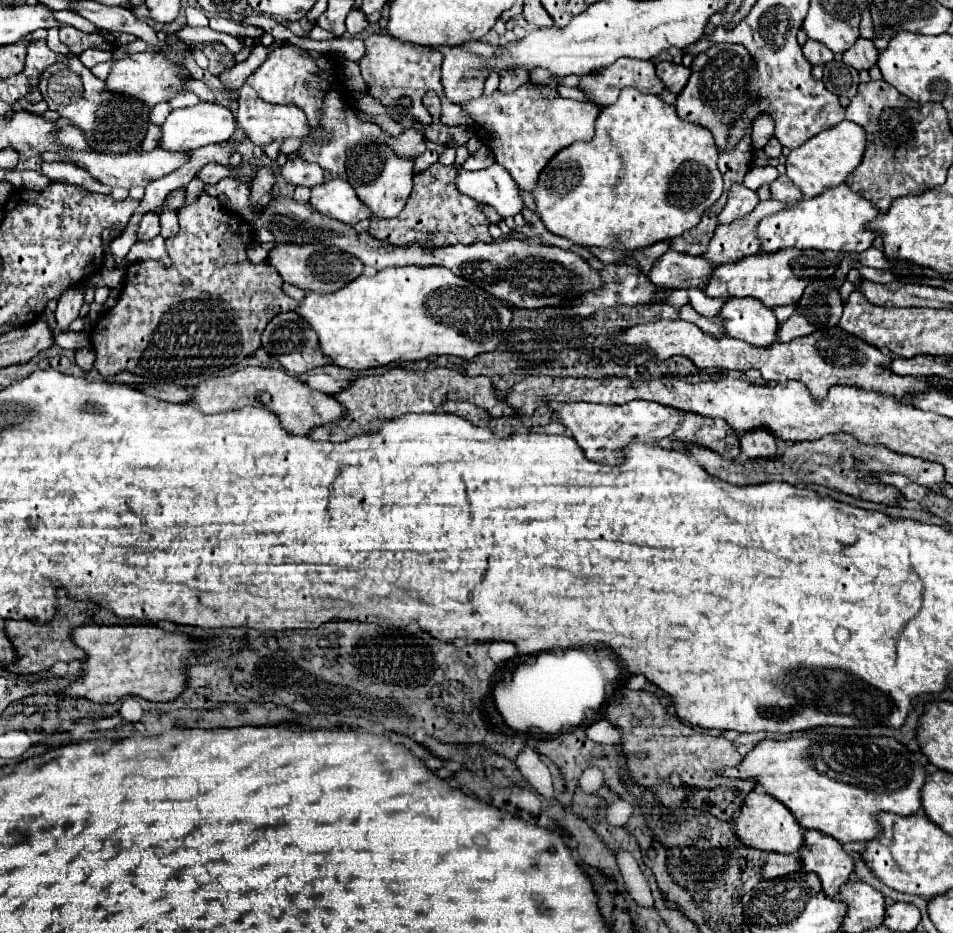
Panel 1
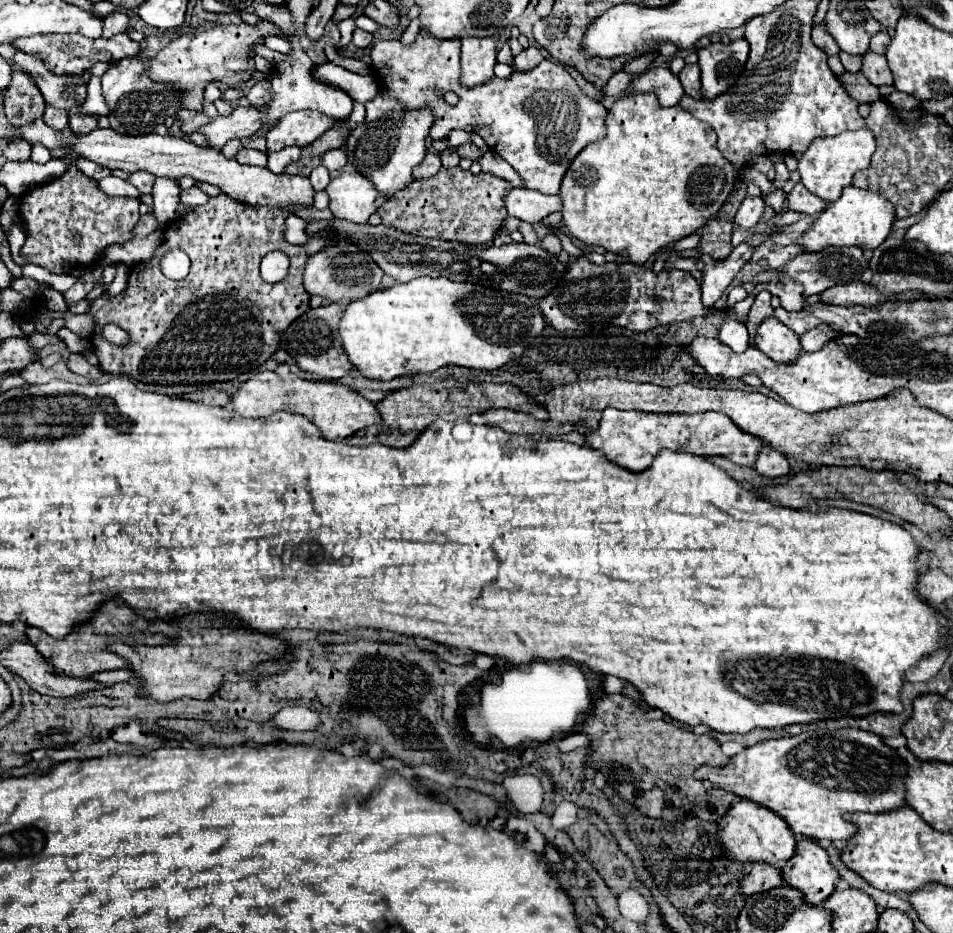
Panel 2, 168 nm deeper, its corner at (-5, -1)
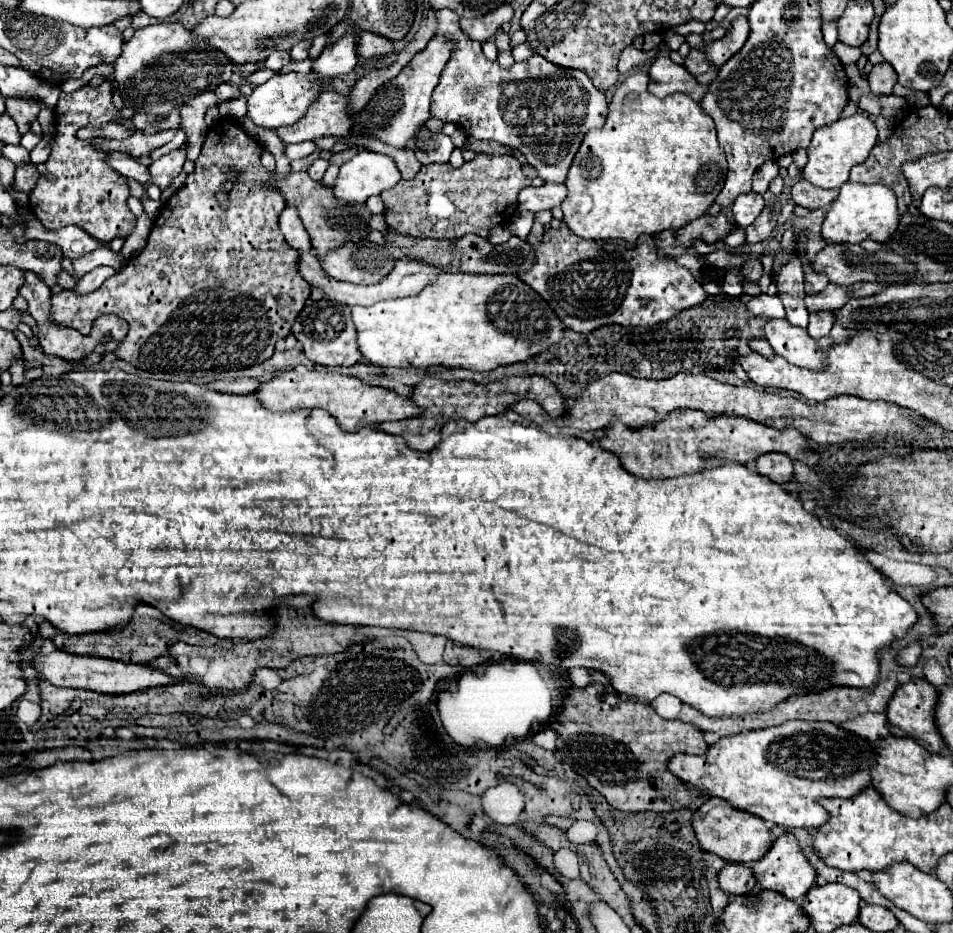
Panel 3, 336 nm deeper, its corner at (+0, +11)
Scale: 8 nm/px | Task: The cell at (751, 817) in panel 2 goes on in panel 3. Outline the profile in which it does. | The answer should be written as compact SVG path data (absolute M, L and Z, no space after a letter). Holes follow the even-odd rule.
M708 798L696 812L694 812L694 832L696 838L700 842L700 846L706 852L712 852L728 862L756 862L760 860L772 846L774 838L770 834L770 828L766 826L764 820L760 820L758 816L738 810L734 806L730 806L726 800L722 798Z

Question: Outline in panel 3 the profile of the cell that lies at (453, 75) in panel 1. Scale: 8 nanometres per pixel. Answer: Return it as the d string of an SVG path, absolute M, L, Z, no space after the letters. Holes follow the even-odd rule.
M504 4L504 8L496 8L496 12L490 12L488 16L482 18L474 18L474 20L460 20L460 28L462 32L470 38L476 40L480 44L484 44L488 38L492 38L496 34L496 30L504 24L510 22L514 10L510 8L510 4Z

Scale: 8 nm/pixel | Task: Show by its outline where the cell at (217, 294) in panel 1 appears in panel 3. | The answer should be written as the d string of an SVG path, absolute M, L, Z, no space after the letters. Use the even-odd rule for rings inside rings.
M234 118L216 122L206 134L202 154L196 160L196 170L188 174L184 186L178 188L154 220L146 248L90 294L78 294L74 290L54 294L52 320L88 336L90 326L98 316L108 312L118 314L130 324L130 330L114 354L156 380L210 382L228 370L240 370L268 360L274 354L274 344L290 334L292 320L310 296L310 284L298 270L300 252L286 244L278 228L278 214L286 206L284 198L276 188L268 190L264 184L258 184L264 176L274 176L262 168L260 152L262 146L256 144ZM224 164L244 168L244 180L226 194L228 208L216 198L216 192L220 192L226 182L226 176L220 172Z

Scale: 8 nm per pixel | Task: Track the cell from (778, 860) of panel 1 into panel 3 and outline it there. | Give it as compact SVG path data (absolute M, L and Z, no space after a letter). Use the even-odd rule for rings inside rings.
M728 862L720 870L718 880L720 880L720 888L726 894L748 894L756 884L752 868L742 862Z

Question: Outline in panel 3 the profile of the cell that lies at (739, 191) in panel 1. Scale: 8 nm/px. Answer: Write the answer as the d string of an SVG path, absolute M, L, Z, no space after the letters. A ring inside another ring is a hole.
M748 192L748 194L738 196L732 206L734 220L742 228L752 224L762 210L764 210L764 198L762 198L762 194L756 194L756 192Z

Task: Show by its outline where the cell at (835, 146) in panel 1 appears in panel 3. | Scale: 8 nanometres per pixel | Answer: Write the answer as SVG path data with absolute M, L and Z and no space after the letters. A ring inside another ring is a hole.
M860 112L850 118L836 120L836 124L818 128L808 146L808 162L802 170L802 176L808 182L816 184L818 188L840 188L848 180L850 168L854 164L862 164L868 158L876 140L878 140L878 130L874 122Z

